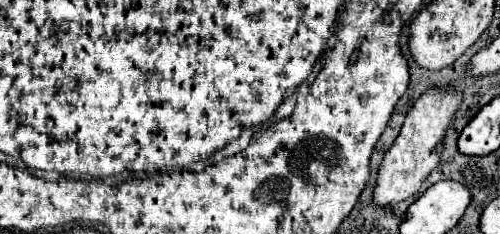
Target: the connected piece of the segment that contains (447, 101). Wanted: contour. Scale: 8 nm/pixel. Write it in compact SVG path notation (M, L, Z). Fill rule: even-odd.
M430 88L414 102L412 110L406 114L406 120L402 124L398 138L394 140L392 148L382 158L376 186L374 186L374 206L396 204L418 192L416 180L426 180L426 176L440 162L440 156L442 156L440 146L442 146L442 140L444 140L444 134L446 134L450 122L454 120L460 100L462 100L460 92Z

